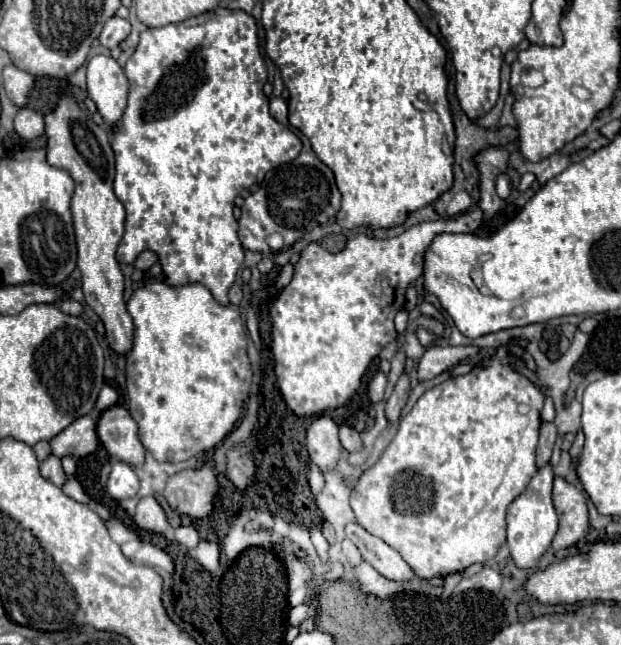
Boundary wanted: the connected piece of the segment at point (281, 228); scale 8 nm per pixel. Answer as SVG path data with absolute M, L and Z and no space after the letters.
M298 133L298 137L302 141L300 157L288 165L270 171L264 177L260 189L250 193L242 205L242 215L238 219L238 237L244 249L268 255L270 247L266 243L266 235L274 231L282 233L286 247L290 247L308 231L332 219L340 209L340 191L336 187L334 173L316 157L316 153L312 153L310 141L302 133Z

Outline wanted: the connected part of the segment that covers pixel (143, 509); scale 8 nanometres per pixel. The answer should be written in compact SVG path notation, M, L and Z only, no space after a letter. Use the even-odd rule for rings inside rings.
M142 497L138 501L136 507L136 515L134 515L134 523L140 529L152 531L152 533L162 533L166 535L170 531L170 525L166 521L166 515L162 511L162 507L158 505L158 501L154 497Z

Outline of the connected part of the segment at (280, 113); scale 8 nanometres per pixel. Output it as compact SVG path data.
M274 97L270 99L270 113L274 119L286 119L288 117L288 105L284 99L280 97Z

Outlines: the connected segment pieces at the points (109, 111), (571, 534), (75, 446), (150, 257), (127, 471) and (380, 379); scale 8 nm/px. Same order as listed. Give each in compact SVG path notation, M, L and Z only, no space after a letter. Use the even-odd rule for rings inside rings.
M96 55L88 63L88 97L96 103L104 123L112 129L126 109L128 79L110 55Z
M554 477L554 507L560 519L560 527L554 535L554 551L576 545L586 537L588 525L588 507L582 491L570 485L564 477Z
M90 415L78 417L68 425L64 431L60 431L56 437L50 439L52 455L64 457L86 457L96 451L98 447L98 437L96 437L96 423Z
M142 251L142 253L138 255L138 259L134 261L134 267L140 269L140 271L148 271L156 261L158 261L158 255L156 255L156 253L152 253L152 251Z
M122 461L114 463L114 467L108 475L108 481L104 483L106 495L116 499L116 501L136 497L138 487L140 487L140 481L138 481L138 475L136 475L134 467L128 465L128 463L122 463Z
M378 371L378 373L374 375L374 379L370 381L370 385L368 385L368 395L370 395L370 401L372 401L372 403L378 403L378 401L384 397L386 381L388 381L388 377L386 377L386 373L382 373L382 371Z

